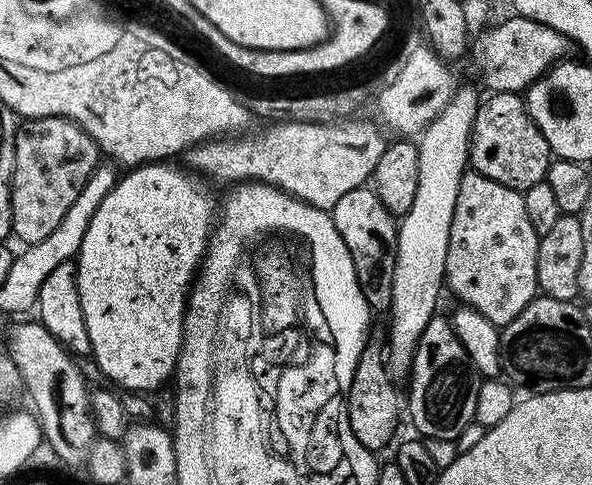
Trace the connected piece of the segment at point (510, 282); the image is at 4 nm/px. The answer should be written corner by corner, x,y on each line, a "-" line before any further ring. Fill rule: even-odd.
466,172
464,179
460,179
460,195
456,195
456,212
452,215
452,231
448,235
448,263
446,264
445,284
448,286
449,292
451,289
462,300
459,302
465,308
480,311
480,315
484,315
484,319
488,319
494,325
501,327
512,323
512,319
516,319
516,315
520,315
520,311
524,311
524,307
528,307
528,303
532,303
534,298
539,296
540,293
538,280
536,279
538,238
536,231
532,231
532,222
530,222
528,215
524,211
524,199
519,190
504,187
504,183
496,183
496,179
488,179
479,173

